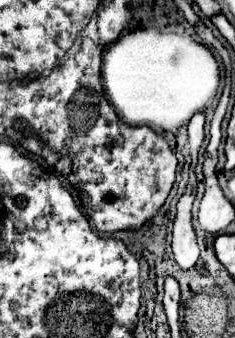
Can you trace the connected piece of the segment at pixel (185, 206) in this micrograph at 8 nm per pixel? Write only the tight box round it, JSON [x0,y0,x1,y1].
[173,184,199,268]

